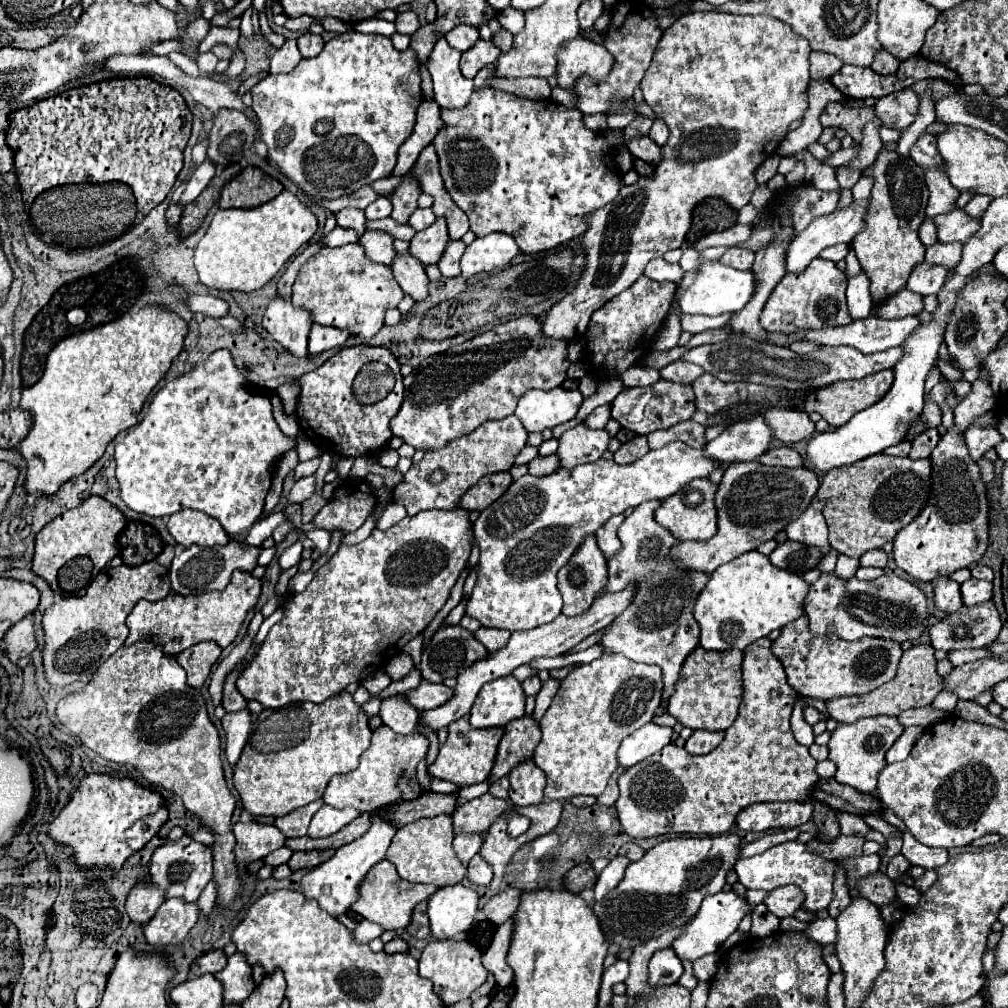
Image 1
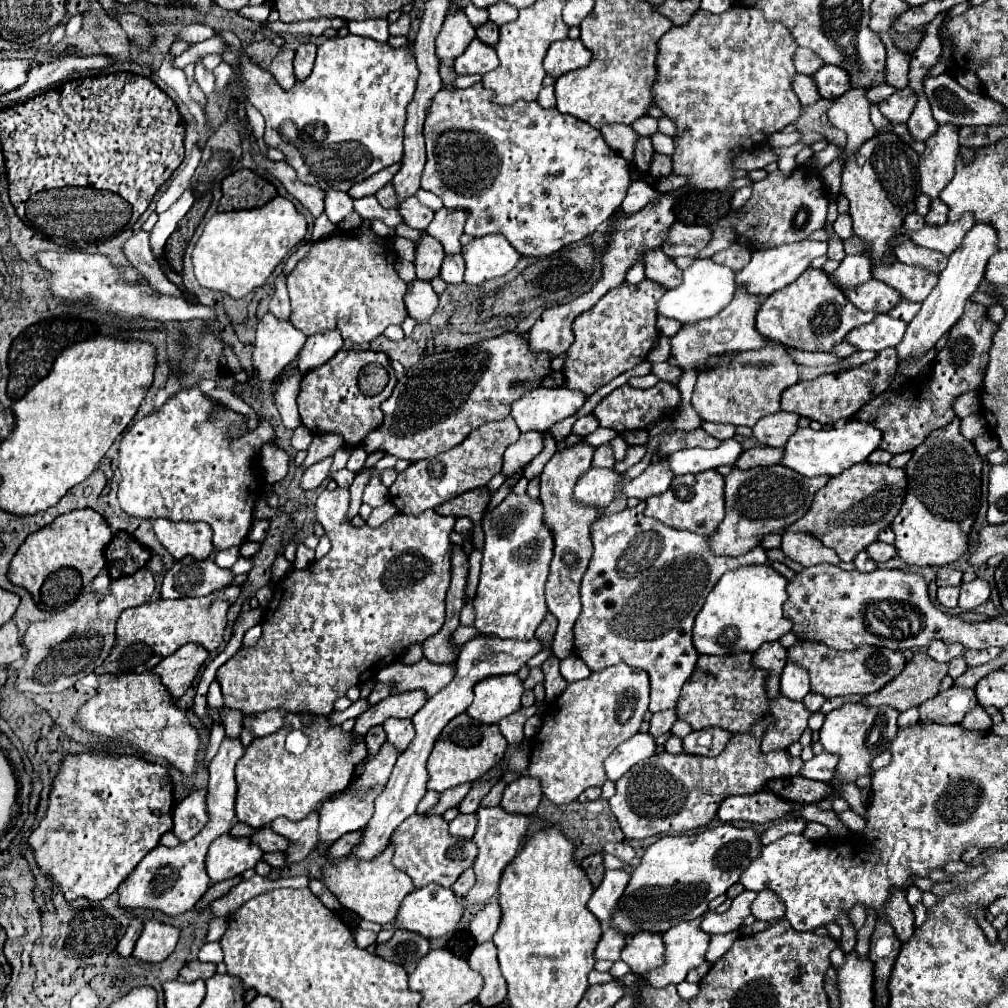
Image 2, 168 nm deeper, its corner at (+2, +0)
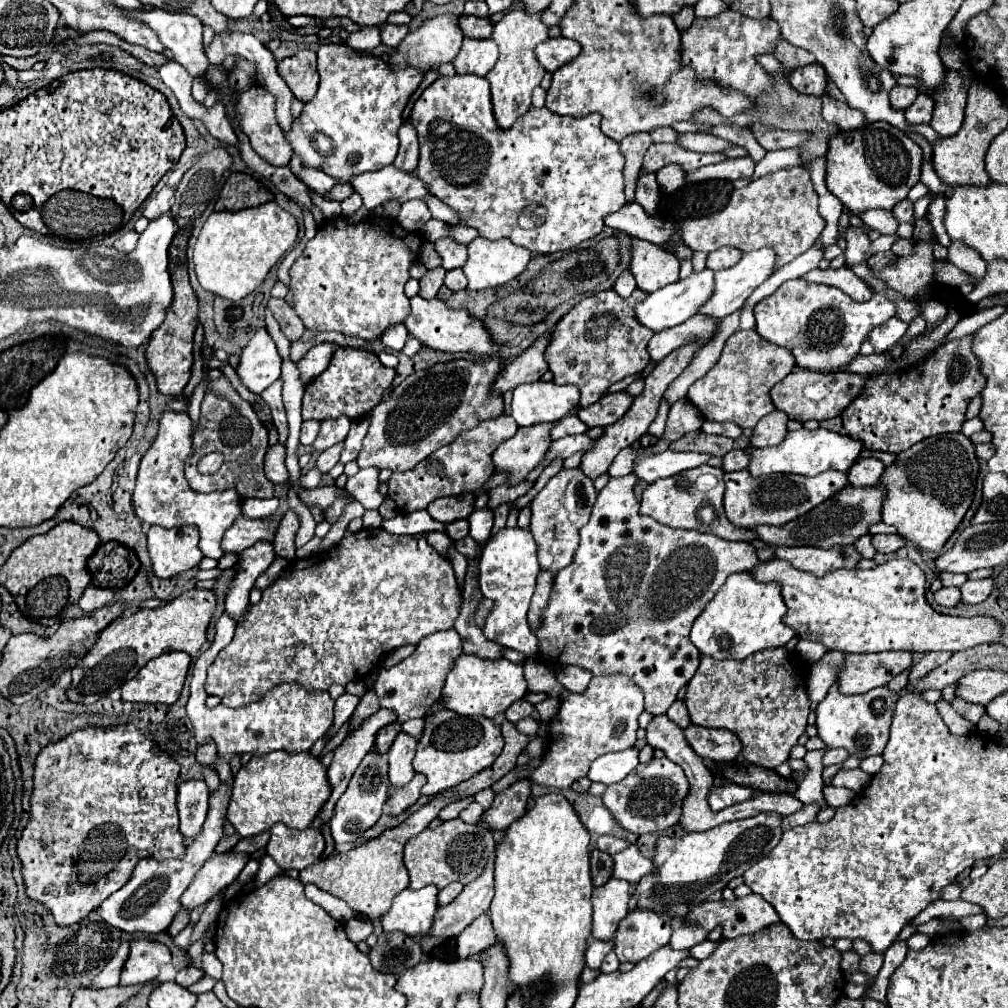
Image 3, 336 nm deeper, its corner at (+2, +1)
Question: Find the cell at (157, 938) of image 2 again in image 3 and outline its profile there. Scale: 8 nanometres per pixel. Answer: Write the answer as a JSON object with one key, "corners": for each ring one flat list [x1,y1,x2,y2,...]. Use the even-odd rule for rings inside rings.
{"corners":[[140,939,130,943,130,953,128,959,122,967,120,975,120,985,136,985,136,983,146,983,156,979,160,973,160,965,170,963,172,955,166,945]]}

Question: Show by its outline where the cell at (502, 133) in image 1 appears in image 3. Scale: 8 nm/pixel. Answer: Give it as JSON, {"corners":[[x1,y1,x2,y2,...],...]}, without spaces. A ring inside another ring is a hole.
{"corners":[[454,75,438,77,428,89,424,89,410,111,410,123,420,139,416,175,428,185,434,197,460,213,464,225,478,229,486,239,506,237,534,255,546,255,578,247,580,243,596,237,604,225,656,245,666,245,672,237,672,223,646,215,638,203,624,205,624,157,620,155,618,143,610,141,600,131,600,115,574,119,556,115,546,107,530,107,530,111,508,131,502,131,496,127,492,113,488,81,478,75]]}

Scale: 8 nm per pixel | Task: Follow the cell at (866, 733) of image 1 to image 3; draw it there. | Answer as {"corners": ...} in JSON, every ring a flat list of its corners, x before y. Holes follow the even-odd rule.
{"corners":[[834,683,828,695,814,709,818,737,828,747,844,747,850,755,856,755,862,759,870,755,882,755,888,743,892,711,898,699,900,699,900,693,890,691,888,687,878,687,862,695,842,695,838,691,838,683]]}

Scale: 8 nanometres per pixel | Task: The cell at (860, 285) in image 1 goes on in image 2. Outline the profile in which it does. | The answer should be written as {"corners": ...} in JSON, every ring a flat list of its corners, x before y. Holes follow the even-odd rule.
{"corners":[[864,254,846,256,832,276,846,290,858,288,860,284,866,284,866,280,872,278,872,264]]}

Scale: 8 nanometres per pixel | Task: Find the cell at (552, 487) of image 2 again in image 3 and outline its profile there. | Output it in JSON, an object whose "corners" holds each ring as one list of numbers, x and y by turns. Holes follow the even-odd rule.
{"corners":[[562,469,534,497,530,505,532,509,530,531,534,535,534,541,538,543,538,561,542,569,548,569,556,575,562,567,572,563,572,557,578,549,578,531,582,525,588,523,594,501,596,501,594,483,580,469,568,469,568,471]]}

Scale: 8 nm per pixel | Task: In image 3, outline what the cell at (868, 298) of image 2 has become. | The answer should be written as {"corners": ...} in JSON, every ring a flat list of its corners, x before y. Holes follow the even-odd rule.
{"corners":[[848,267,812,269,802,279,810,283,824,283,830,287,838,287,840,291,850,295,854,301,868,301,872,297,872,289,860,277,856,277]]}

